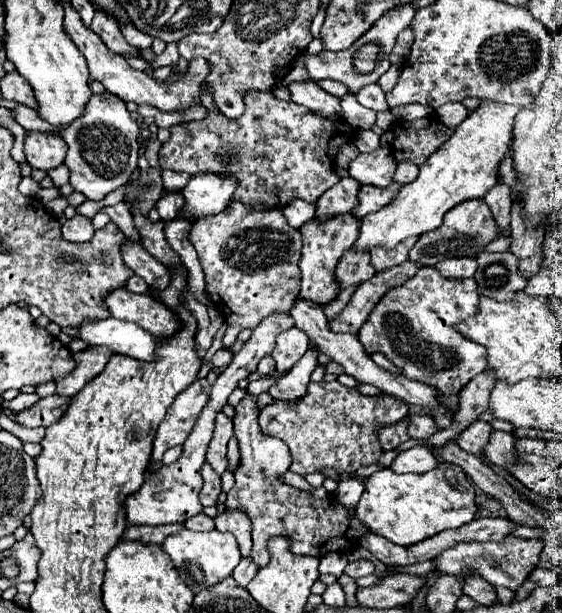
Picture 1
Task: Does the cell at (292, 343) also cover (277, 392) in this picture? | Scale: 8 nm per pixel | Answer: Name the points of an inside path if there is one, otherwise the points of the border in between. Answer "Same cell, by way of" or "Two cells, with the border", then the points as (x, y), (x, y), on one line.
Two cells, with the border (284, 375), (287, 374), (299, 362), (299, 359), (303, 358), (303, 355), (310, 348)

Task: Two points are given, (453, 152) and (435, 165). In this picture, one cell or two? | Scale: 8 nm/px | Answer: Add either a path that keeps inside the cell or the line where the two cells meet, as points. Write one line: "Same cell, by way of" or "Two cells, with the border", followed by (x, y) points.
Same cell, by way of (445, 158)

